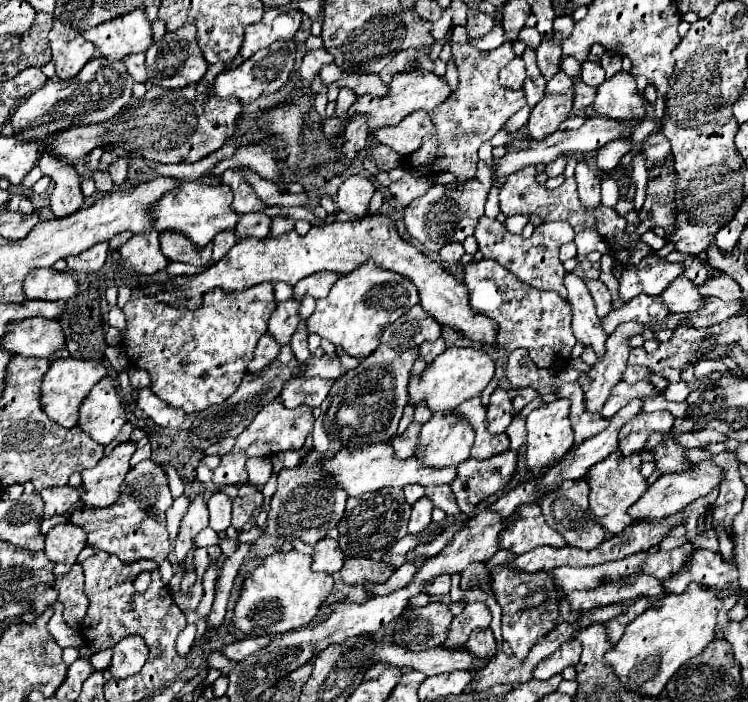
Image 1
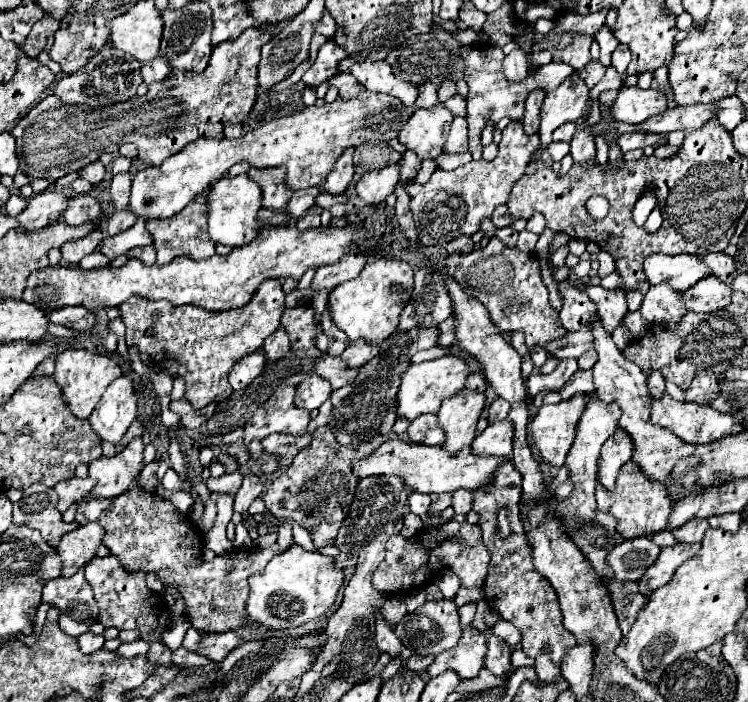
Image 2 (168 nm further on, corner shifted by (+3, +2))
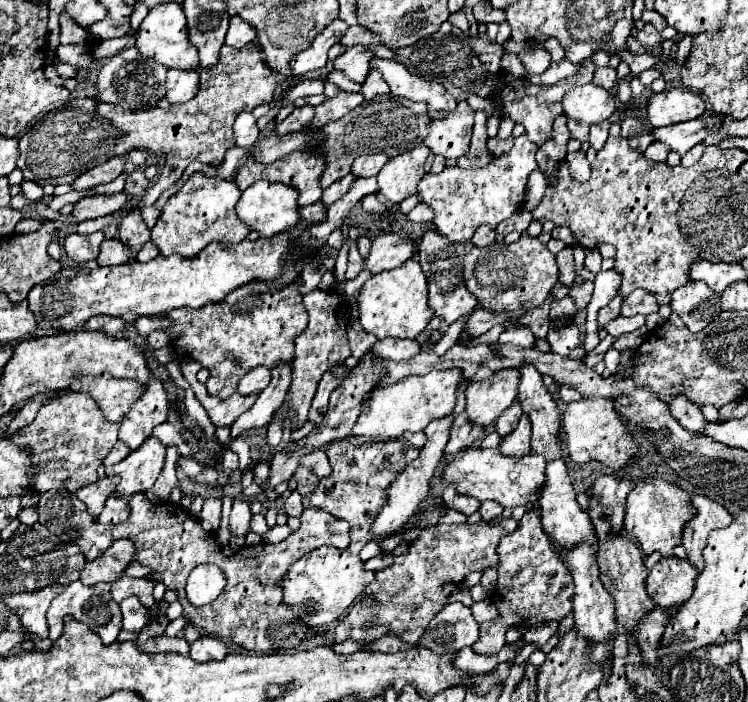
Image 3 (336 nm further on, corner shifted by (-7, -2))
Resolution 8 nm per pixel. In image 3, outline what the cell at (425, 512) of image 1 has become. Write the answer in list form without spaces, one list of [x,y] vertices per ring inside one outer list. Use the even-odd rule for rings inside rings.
[[[456,494],[456,496],[454,496],[454,502],[452,502],[452,506],[450,506],[450,508],[454,508],[454,510],[462,512],[464,516],[470,516],[470,514],[474,514],[474,512],[478,510],[478,506],[480,506],[480,502],[478,502],[476,498]]]

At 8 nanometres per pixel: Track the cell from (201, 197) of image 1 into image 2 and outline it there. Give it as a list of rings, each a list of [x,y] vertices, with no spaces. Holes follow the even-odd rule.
[[[240,174],[236,178],[222,178],[212,186],[210,192],[210,214],[208,214],[208,234],[214,242],[230,244],[230,246],[244,246],[252,242],[260,228],[260,210],[262,210],[262,190],[256,182],[248,178],[248,174]]]

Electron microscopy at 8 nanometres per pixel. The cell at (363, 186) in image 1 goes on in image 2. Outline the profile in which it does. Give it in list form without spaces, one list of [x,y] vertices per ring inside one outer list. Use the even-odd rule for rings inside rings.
[[[400,164],[384,166],[382,170],[366,172],[358,184],[356,192],[366,204],[380,204],[384,202],[400,184]]]

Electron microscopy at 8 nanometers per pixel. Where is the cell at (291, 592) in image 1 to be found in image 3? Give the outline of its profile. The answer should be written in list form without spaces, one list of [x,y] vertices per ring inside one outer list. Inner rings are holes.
[[[322,546],[294,562],[284,574],[280,586],[284,602],[294,610],[294,614],[298,614],[308,628],[316,628],[340,618],[372,580],[374,572],[364,570],[358,556],[350,556],[348,552],[332,546]]]

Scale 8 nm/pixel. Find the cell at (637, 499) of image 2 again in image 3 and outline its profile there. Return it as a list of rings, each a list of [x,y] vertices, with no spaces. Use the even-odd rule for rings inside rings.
[[[642,478],[628,494],[624,530],[636,538],[636,544],[644,554],[658,550],[662,556],[670,556],[672,548],[682,542],[682,528],[692,514],[694,510],[690,506],[690,498],[682,488],[664,478]]]

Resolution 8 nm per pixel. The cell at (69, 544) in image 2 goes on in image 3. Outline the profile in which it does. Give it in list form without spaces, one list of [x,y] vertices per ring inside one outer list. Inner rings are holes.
[[[126,538],[114,540],[102,556],[84,564],[80,572],[80,582],[86,586],[98,582],[114,582],[130,562],[134,562],[134,544]]]

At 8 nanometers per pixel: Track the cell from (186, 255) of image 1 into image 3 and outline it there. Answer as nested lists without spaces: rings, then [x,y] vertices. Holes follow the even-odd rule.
[[[194,172],[184,186],[166,202],[156,226],[152,228],[152,242],[160,248],[162,256],[180,254],[182,258],[192,258],[204,250],[210,242],[238,244],[250,232],[234,212],[240,198],[240,190],[234,180],[208,178],[202,172]]]

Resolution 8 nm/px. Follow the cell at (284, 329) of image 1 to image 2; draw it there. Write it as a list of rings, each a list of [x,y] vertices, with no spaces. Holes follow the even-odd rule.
[[[280,326],[280,330],[276,334],[272,334],[272,336],[268,336],[264,340],[262,350],[266,354],[266,368],[286,356],[286,352],[290,350],[290,342],[288,342],[288,336],[284,334],[284,328],[282,326]]]

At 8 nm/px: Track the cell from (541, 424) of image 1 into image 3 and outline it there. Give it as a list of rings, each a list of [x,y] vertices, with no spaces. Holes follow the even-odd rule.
[[[612,398],[570,402],[562,414],[562,442],[568,450],[568,458],[576,464],[600,460],[606,466],[620,470],[636,454],[636,442],[634,442],[628,426],[620,420],[618,412],[614,410]]]

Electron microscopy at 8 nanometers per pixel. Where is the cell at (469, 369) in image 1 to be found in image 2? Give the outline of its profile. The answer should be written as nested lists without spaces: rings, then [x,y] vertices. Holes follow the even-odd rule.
[[[452,354],[422,364],[410,364],[410,368],[400,376],[400,386],[396,394],[396,414],[408,420],[418,418],[420,414],[436,414],[444,398],[450,398],[452,394],[458,394],[464,388],[468,374],[470,366],[462,358]]]

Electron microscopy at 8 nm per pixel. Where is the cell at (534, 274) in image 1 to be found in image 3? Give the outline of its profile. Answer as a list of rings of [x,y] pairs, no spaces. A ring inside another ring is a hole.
[[[616,296],[598,312],[598,326],[600,328],[604,328],[604,324],[608,324],[612,318],[616,318],[620,314],[620,304],[622,304],[622,296]]]

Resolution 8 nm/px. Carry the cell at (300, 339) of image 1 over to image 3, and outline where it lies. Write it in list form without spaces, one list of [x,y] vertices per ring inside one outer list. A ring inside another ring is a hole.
[[[316,288],[304,296],[304,306],[306,306],[306,312],[310,314],[310,322],[308,322],[306,330],[294,340],[296,346],[294,346],[294,360],[292,360],[292,382],[290,382],[290,388],[286,392],[282,406],[274,412],[274,418],[278,418],[282,422],[284,430],[296,430],[294,422],[292,422],[294,416],[296,416],[296,426],[298,428],[304,426],[304,422],[308,420],[308,408],[314,398],[318,380],[332,364],[344,362],[350,356],[348,336],[346,336],[348,316],[346,316],[342,298],[332,290]]]

